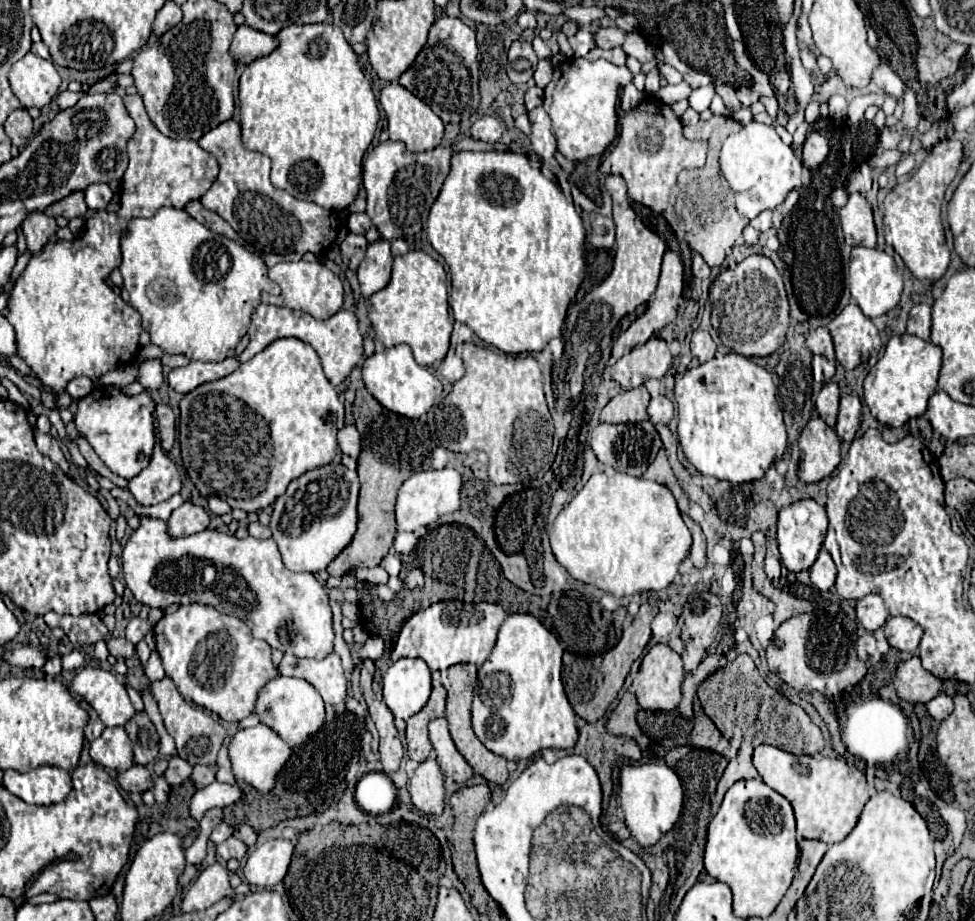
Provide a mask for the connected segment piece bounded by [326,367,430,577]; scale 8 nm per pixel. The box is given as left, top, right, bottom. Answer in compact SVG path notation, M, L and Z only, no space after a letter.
M360 367L350 375L352 387L356 389L354 419L362 435L362 451L358 457L358 477L360 477L360 499L358 499L358 531L350 545L326 567L332 577L342 577L356 567L376 567L388 555L394 533L394 503L400 485L416 471L416 463L422 463L430 451L430 433L426 425L416 419L408 419L384 409L364 387L360 377Z

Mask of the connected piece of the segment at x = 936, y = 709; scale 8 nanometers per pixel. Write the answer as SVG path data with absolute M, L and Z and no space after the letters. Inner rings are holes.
M940 693L940 695L936 695L932 701L926 703L926 709L928 709L928 713L940 723L940 721L944 721L944 719L952 713L954 701L952 701L952 697L948 697L946 693Z

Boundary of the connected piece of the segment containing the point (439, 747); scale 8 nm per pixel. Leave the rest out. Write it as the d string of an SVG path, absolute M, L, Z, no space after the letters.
M434 719L430 723L430 741L432 747L436 751L436 759L438 765L442 767L442 771L452 777L456 783L464 783L472 777L472 767L466 763L466 759L458 753L450 733L448 733L448 721L442 719Z

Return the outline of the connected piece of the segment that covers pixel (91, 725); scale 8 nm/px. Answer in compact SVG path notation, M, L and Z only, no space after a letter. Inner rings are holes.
M80 701L80 705L82 705L82 709L86 709L88 715L90 715L90 721L88 721L86 729L84 729L84 735L86 735L88 741L94 741L94 739L98 739L98 737L102 735L102 729L104 729L106 725L100 721L98 713L96 713L96 711L86 703L86 701Z

